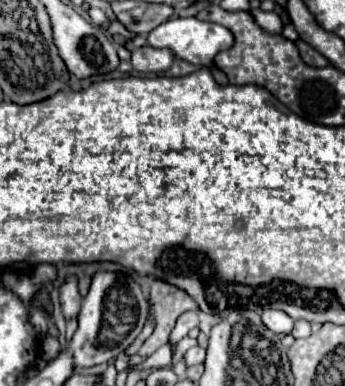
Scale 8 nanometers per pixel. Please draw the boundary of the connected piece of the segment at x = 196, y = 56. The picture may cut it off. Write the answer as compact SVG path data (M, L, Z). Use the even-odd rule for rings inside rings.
M175 17L169 19L165 23L161 23L159 27L155 27L149 37L147 37L151 47L167 47L171 49L179 59L185 59L193 65L203 65L209 67L213 65L213 59L219 51L225 51L227 47L233 47L235 37L231 35L231 31L227 31L227 27L217 25L217 23L207 23L207 21L199 21L197 17Z

